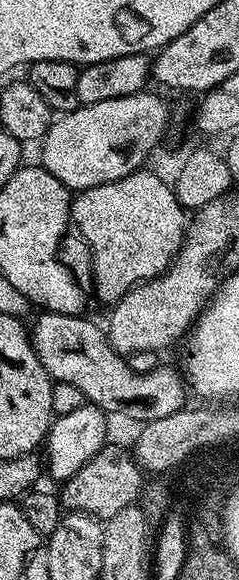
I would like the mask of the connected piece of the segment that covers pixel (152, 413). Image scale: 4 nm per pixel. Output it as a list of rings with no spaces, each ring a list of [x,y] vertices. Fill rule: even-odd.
[[[44,311],[36,319],[36,324],[31,324],[30,338],[32,348],[38,353],[38,361],[46,369],[48,376],[53,381],[74,385],[84,394],[85,400],[91,406],[100,407],[109,416],[125,415],[128,419],[137,419],[137,424],[148,424],[157,421],[158,418],[169,417],[172,413],[178,413],[186,407],[184,391],[186,392],[186,380],[179,370],[172,367],[157,365],[150,371],[135,371],[131,362],[125,356],[110,345],[105,328],[100,327],[92,319],[84,319],[83,314],[67,315],[66,313],[54,313]]]

